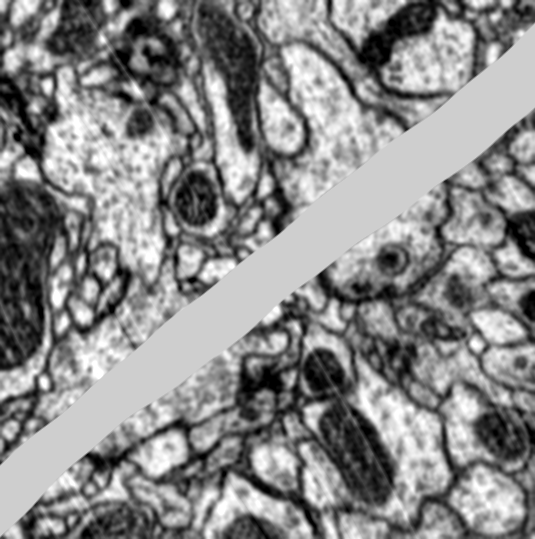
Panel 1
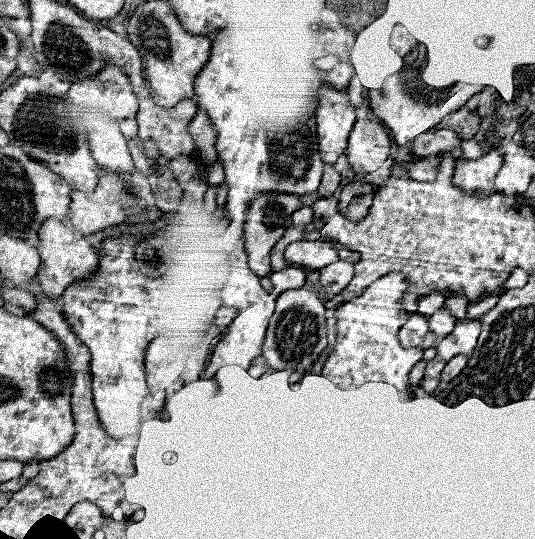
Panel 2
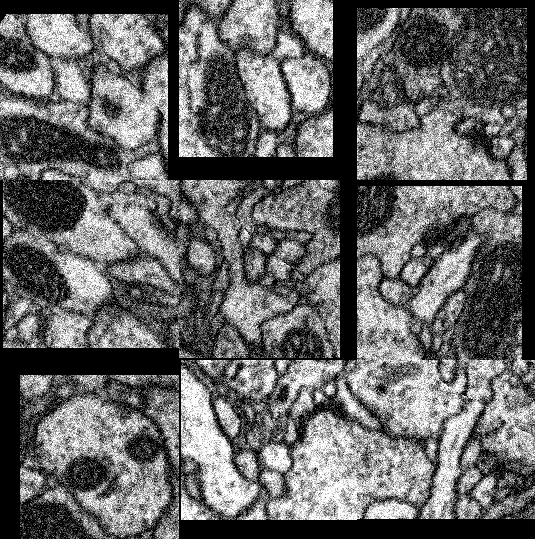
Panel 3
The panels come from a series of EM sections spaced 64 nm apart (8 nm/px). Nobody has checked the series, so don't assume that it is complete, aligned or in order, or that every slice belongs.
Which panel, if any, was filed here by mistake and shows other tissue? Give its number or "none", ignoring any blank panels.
none

